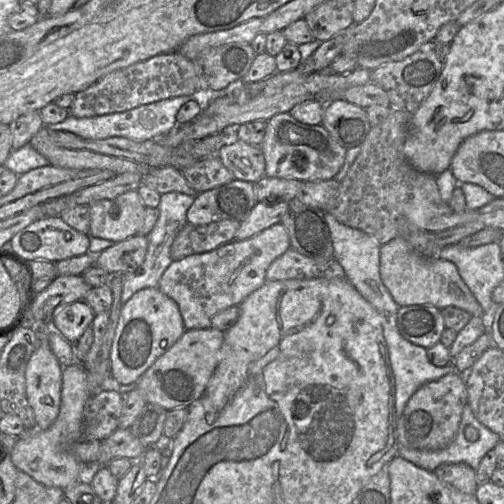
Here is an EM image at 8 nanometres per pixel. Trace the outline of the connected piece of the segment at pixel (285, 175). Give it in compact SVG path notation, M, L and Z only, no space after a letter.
M289 112L276 114L266 122L260 145L265 157L265 176L304 182L330 180L344 164L347 149L339 145L322 124L304 124Z

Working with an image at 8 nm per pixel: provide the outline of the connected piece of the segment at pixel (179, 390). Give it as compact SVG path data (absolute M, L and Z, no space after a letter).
M215 328L185 330L182 336L140 376L137 389L147 403L169 411L188 407L204 393L217 366L224 332Z

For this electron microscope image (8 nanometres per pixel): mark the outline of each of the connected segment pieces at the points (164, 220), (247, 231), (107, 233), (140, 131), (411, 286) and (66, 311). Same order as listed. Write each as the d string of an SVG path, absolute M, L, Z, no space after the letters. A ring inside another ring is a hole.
M168 192L161 194L159 218L147 235L148 249L142 266L135 269L135 272L123 273L123 290L121 303L124 305L137 291L143 288L158 287L160 279L166 269L173 262L170 254L171 245L179 231L188 223L187 211L194 203L195 196L187 195L180 192Z
M257 202L249 214L240 222L234 240L248 239L261 231L280 223L288 209L288 202Z
M137 190L125 192L115 199L94 201L89 204L89 234L115 243L137 235L144 221L145 208ZM113 204L120 208L117 217L112 217L109 212Z
M194 94L162 99L125 112L101 116L76 118L69 114L60 123L43 126L47 127L48 130L69 132L86 140L100 140L110 137L124 137L134 141L152 140L157 136L167 134L177 125L176 114L180 107L189 100L195 100Z
M401 237L381 245L380 276L399 307L431 305L438 309L456 307L467 311L472 317L485 317L484 311L461 278L455 264L441 258L428 258L417 253Z
M85 300L58 308L52 318L53 327L70 343L76 343L95 317Z

